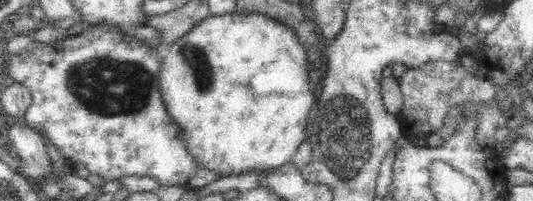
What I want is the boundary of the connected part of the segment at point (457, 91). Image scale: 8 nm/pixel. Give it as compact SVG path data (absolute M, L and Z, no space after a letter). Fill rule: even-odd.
M436 61L418 68L407 68L399 77L399 84L403 97L403 106L397 115L401 131L416 137L416 142L423 142L432 131L443 128L451 106L461 108L467 102L488 102L494 99L497 91L492 82L470 75L460 61Z

